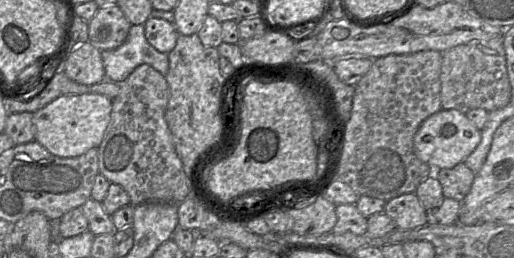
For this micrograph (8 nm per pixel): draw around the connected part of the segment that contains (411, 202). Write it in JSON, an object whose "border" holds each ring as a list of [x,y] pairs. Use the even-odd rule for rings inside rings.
{"border":[[[406,193],[386,201],[384,212],[396,223],[396,228],[409,230],[427,224],[427,211],[415,193]]]}

